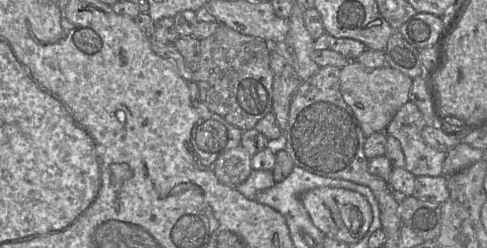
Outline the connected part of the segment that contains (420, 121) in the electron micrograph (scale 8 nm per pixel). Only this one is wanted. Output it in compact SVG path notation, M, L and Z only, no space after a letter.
M411 101L406 102L395 114L384 132L395 137L405 156L404 168L418 176L440 176L446 152L429 146L422 138L422 130L431 123Z

